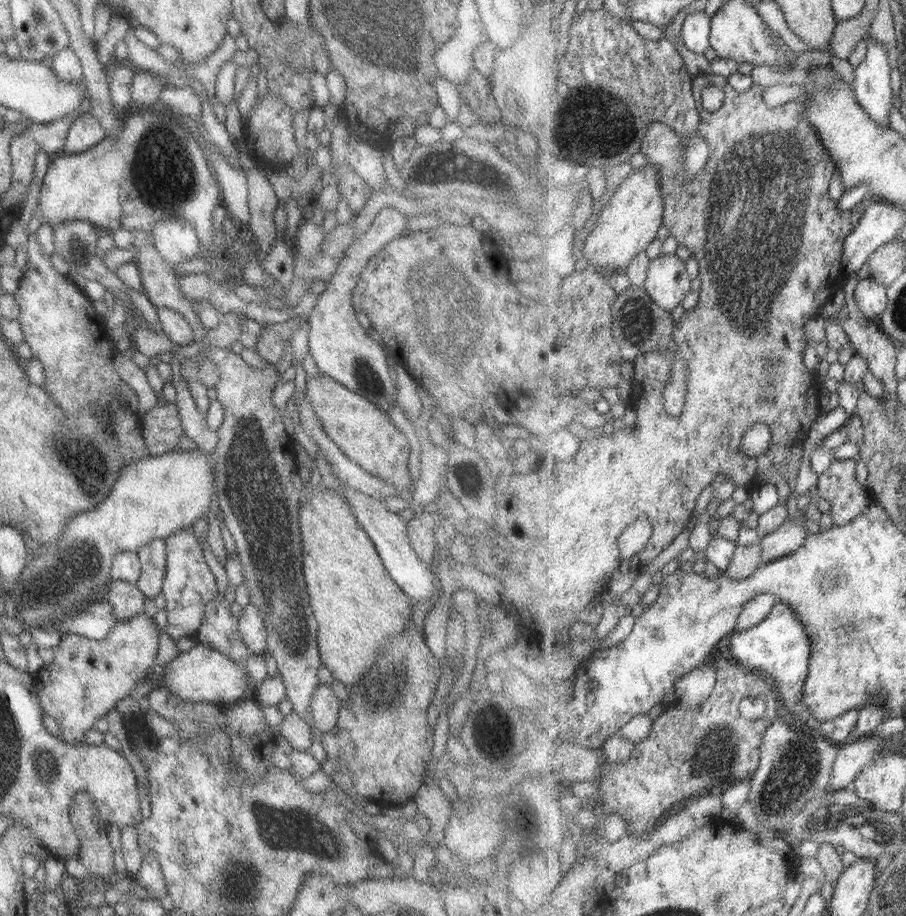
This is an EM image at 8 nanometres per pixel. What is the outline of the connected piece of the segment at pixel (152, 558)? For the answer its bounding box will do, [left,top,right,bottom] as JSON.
[134,539,166,598]

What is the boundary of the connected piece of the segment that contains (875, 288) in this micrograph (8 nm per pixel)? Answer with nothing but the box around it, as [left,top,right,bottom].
[854,276,888,319]

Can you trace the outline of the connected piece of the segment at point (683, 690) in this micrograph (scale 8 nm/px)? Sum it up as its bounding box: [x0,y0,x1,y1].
[675,666,717,708]

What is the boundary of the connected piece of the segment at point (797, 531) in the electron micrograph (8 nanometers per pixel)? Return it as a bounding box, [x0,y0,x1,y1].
[761,518,810,564]

